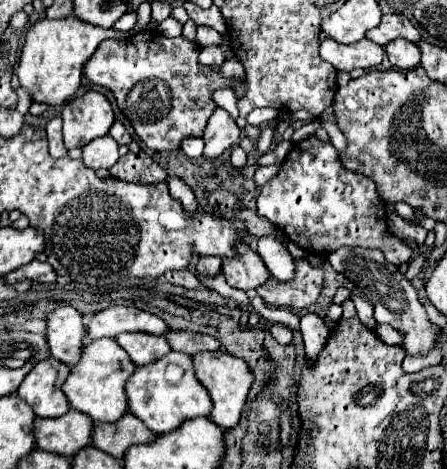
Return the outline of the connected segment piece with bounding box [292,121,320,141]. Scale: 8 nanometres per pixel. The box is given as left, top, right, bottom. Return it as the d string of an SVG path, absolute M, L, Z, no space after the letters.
M312 121L312 123L304 123L298 131L294 131L294 135L292 135L292 141L300 141L300 139L306 139L308 135L312 135L316 129L320 127L320 123L316 123L316 121Z

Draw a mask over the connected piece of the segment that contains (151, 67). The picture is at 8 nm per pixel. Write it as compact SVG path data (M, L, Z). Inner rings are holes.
M140 31L128 39L106 39L100 43L96 53L86 61L84 75L106 89L110 89L116 97L116 103L120 111L130 119L138 139L152 151L174 151L180 145L180 139L184 135L196 135L200 137L208 115L216 109L212 103L212 91L220 87L232 87L232 79L242 79L244 69L240 67L238 59L224 61L222 69L212 67L200 67L198 65L198 45L186 41L184 37L168 39L160 35L158 31Z

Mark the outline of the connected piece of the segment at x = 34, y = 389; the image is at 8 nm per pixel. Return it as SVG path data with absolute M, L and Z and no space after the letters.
M48 357L24 377L18 387L18 395L32 407L38 417L60 417L70 407L60 391L64 379L68 377L70 367Z

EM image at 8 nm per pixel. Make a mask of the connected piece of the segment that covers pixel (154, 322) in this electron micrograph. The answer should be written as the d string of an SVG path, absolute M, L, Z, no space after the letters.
M112 305L92 315L92 321L86 325L86 339L100 339L100 337L116 337L124 331L142 331L152 335L164 335L168 331L168 325L158 319L156 315L150 315L136 307L126 305Z

